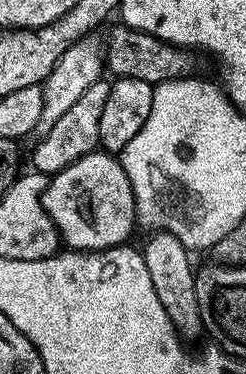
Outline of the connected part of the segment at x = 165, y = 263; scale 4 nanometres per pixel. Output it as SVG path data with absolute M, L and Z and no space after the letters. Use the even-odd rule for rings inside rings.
M152 232L147 246L141 252L145 259L145 267L149 267L149 275L153 279L153 288L157 290L157 299L161 299L161 307L165 307L165 315L175 327L180 338L188 342L195 341L204 332L201 311L197 303L197 287L195 286L196 266L191 266L192 254L177 239L168 233Z

